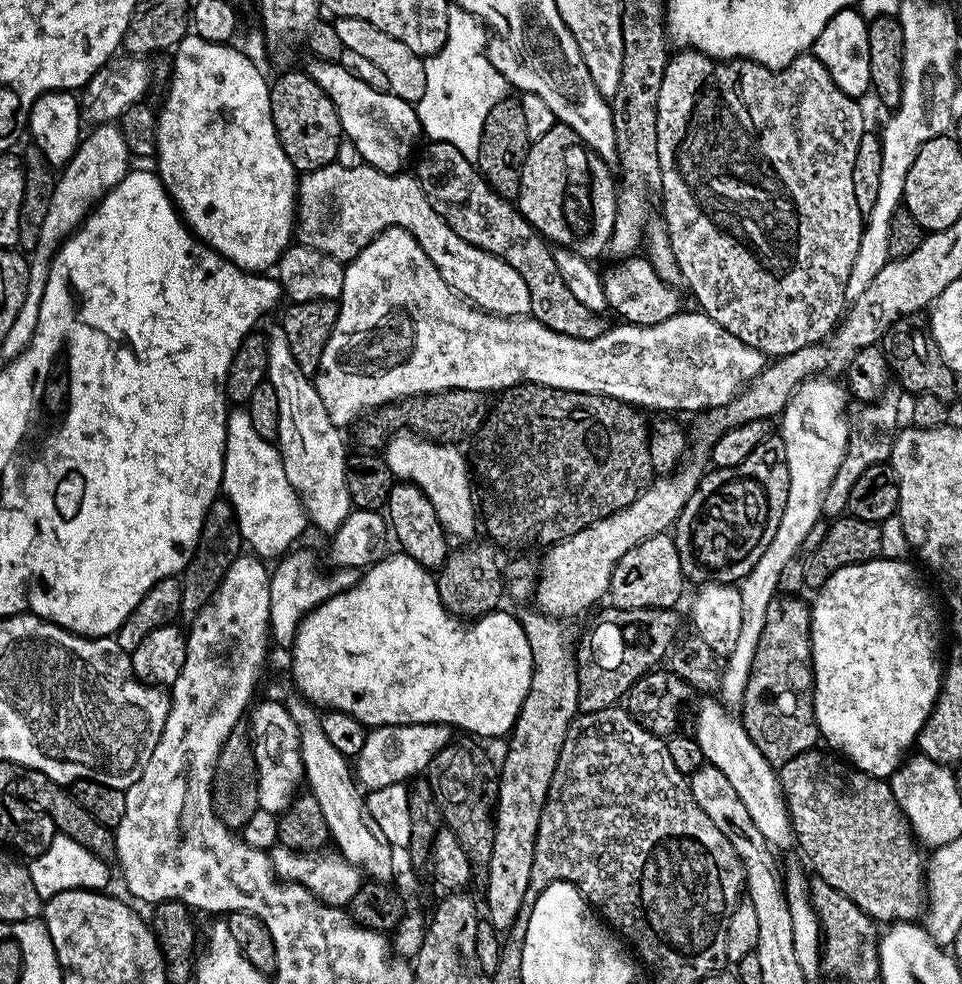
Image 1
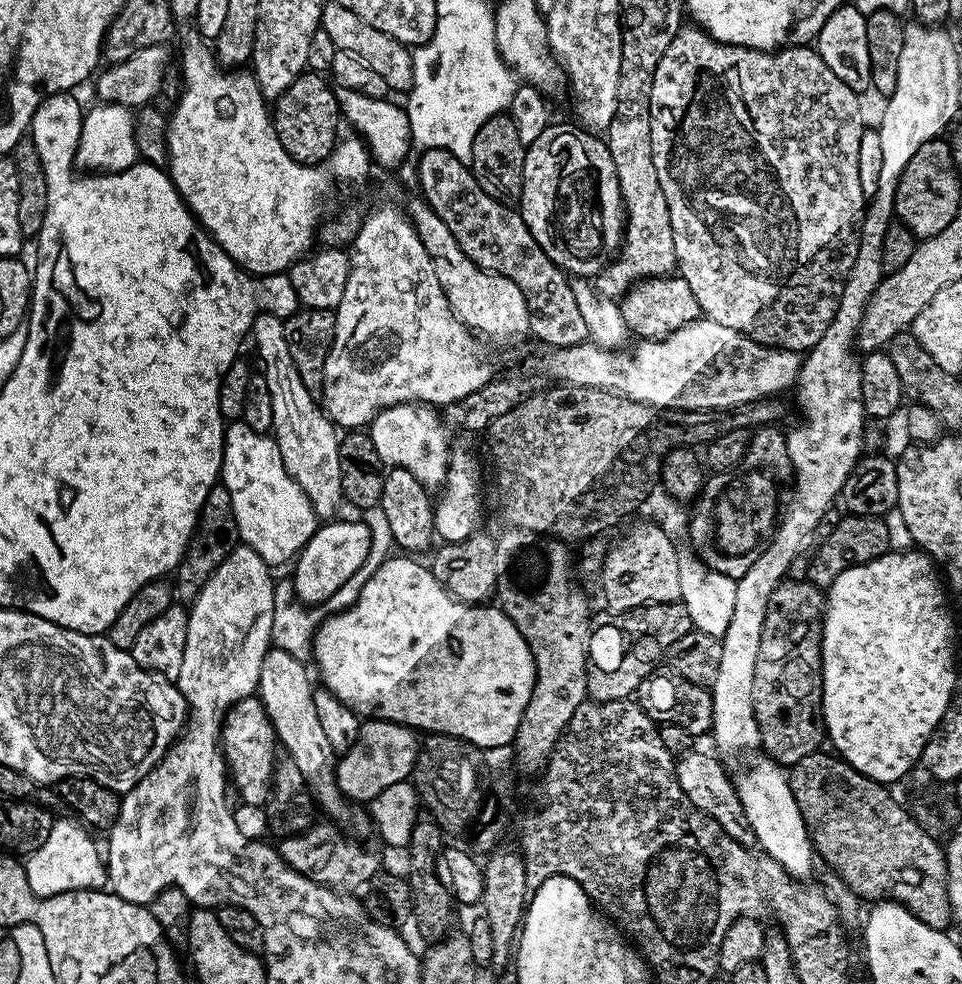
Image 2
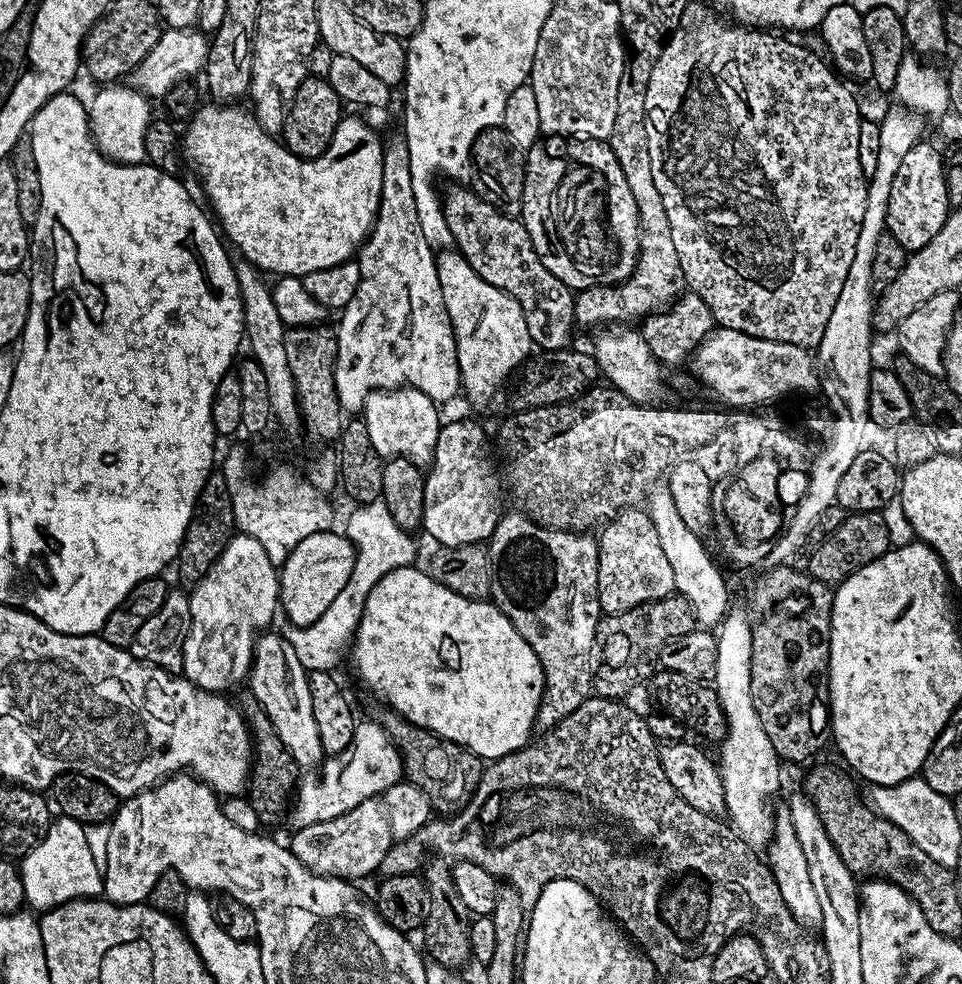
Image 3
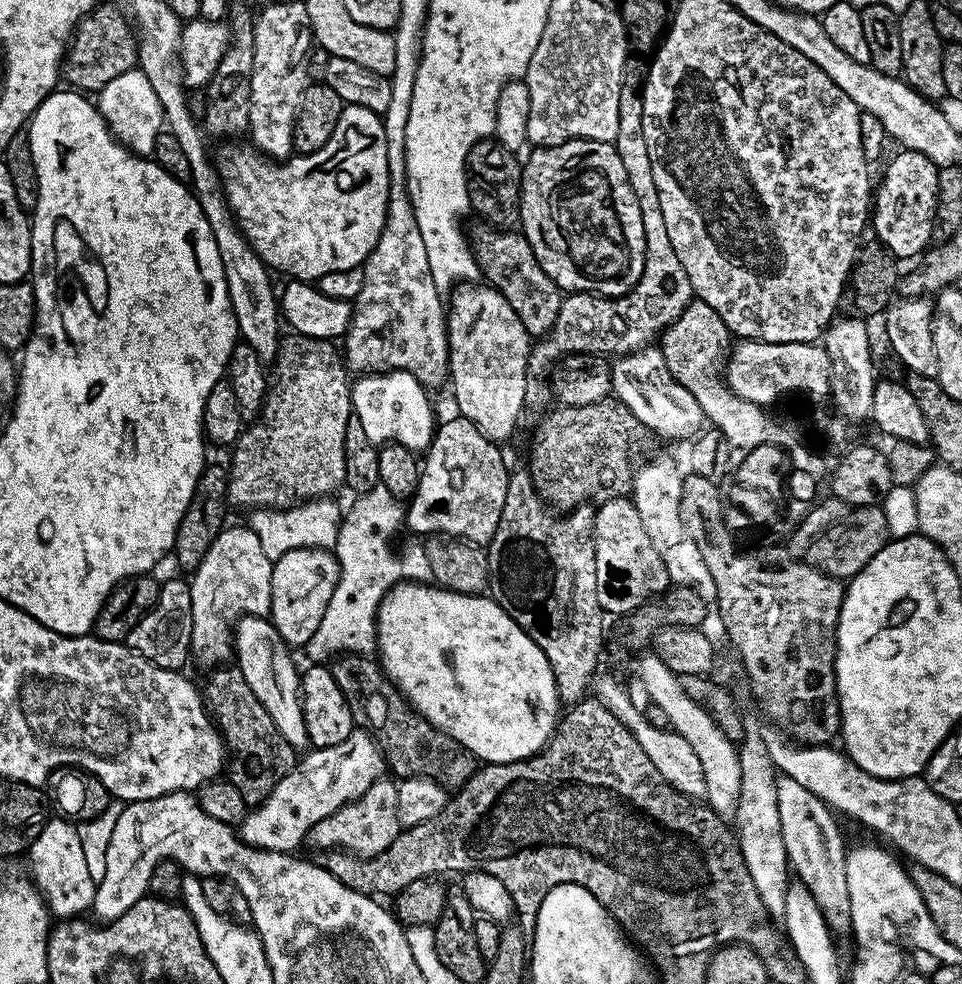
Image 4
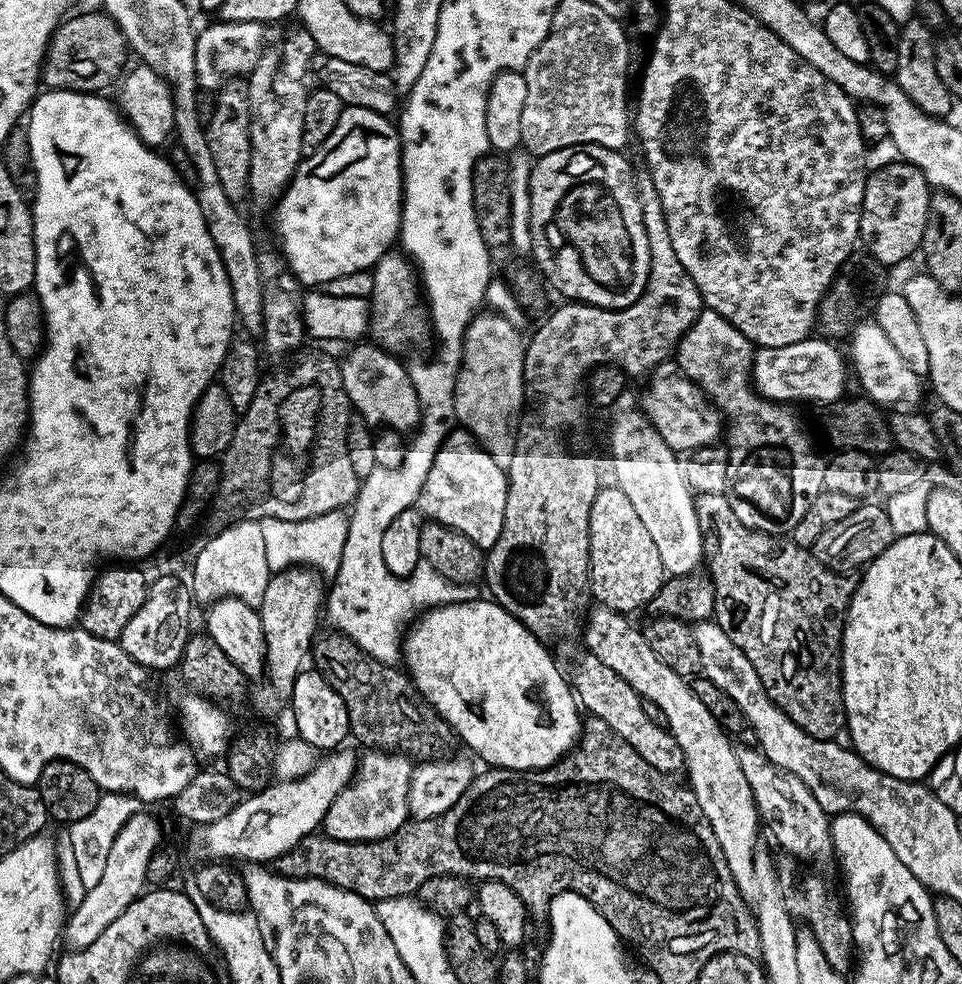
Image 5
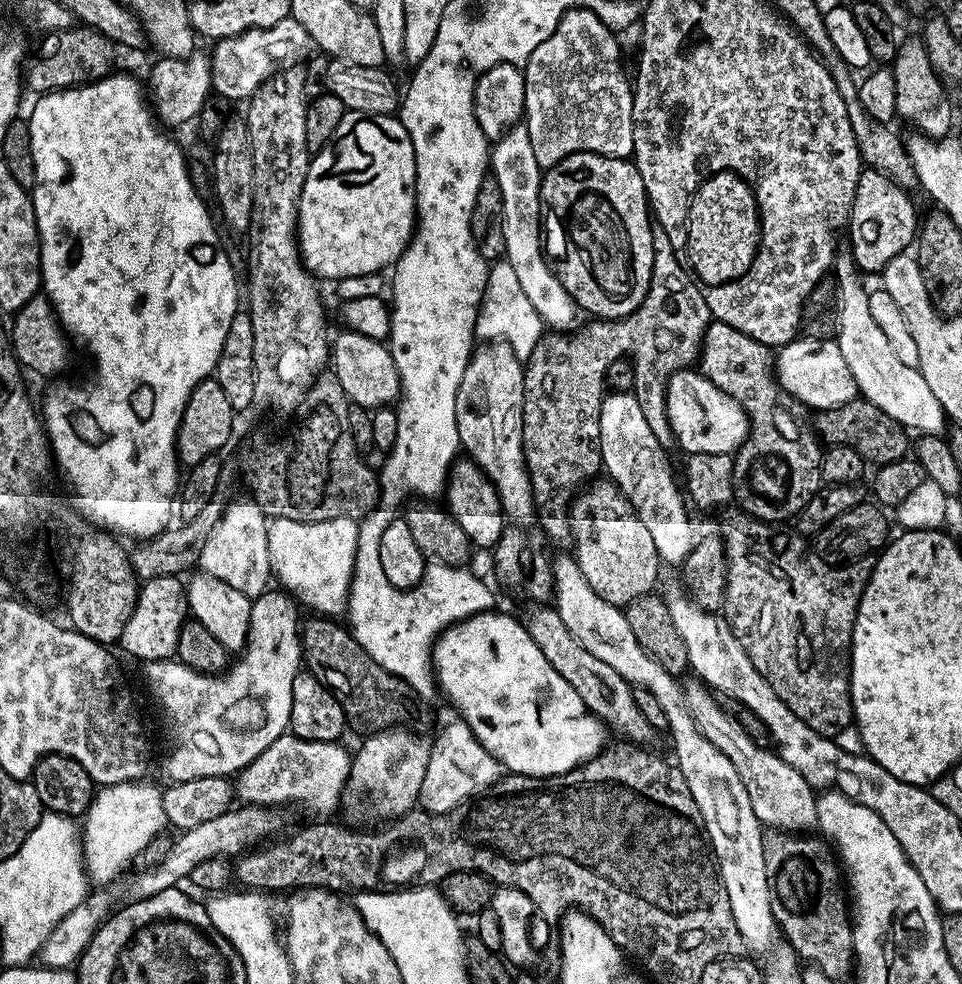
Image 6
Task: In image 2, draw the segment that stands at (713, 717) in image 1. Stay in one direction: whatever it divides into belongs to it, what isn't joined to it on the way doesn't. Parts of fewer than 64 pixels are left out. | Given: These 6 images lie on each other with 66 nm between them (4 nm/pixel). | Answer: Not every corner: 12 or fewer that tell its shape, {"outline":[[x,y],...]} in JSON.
{"outline":[[760,758],[734,780],[756,844],[789,877],[814,849],[785,769]]}

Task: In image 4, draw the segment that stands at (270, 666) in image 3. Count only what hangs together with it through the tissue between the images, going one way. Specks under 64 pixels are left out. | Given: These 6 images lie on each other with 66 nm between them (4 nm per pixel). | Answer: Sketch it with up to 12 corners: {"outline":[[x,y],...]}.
{"outline":[[241,616],[234,664],[274,726],[309,747],[301,669],[271,619]]}

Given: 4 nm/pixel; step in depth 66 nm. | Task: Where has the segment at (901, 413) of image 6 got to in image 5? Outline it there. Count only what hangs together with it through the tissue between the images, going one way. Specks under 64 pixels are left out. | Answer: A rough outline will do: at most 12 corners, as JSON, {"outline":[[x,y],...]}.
{"outline":[[875,319],[850,333],[863,395],[916,406],[921,377]]}

